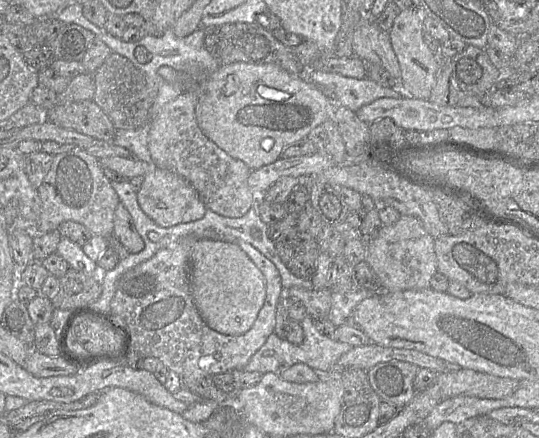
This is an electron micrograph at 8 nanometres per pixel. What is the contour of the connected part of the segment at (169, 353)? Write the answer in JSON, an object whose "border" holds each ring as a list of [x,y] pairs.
{"border":[[[185,236],[174,244],[159,250],[149,260],[144,261],[128,271],[118,280],[115,294],[110,302],[111,311],[106,311],[117,324],[130,331],[132,348],[144,357],[155,357],[180,378],[203,378],[243,370],[250,358],[263,346],[267,338],[275,329],[276,306],[283,293],[281,276],[275,264],[265,257],[259,250],[242,240],[236,240],[240,248],[249,256],[266,280],[266,298],[256,321],[250,330],[241,335],[224,335],[208,327],[201,318],[191,293],[189,282],[190,253],[198,239]]]}

